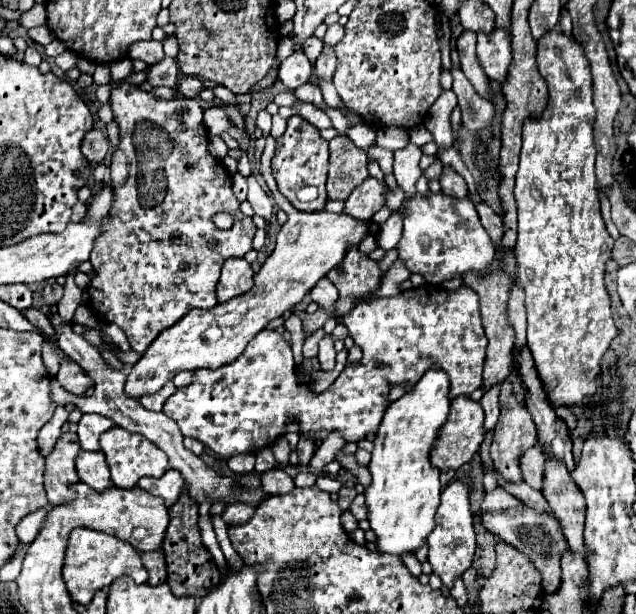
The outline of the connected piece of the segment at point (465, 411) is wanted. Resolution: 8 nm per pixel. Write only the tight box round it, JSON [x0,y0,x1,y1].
[432,396,484,470]

